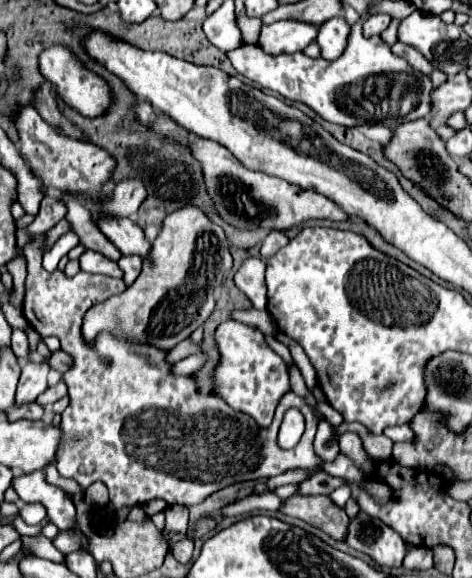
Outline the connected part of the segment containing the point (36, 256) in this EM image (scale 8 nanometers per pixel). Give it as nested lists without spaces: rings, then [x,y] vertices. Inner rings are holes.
[[[44,235],[36,237],[30,245],[24,247],[26,259],[28,259],[28,279],[26,279],[26,299],[24,299],[24,315],[28,323],[42,335],[54,335],[60,339],[60,349],[72,357],[70,369],[62,375],[66,387],[68,387],[68,397],[70,405],[62,413],[62,423],[60,423],[60,445],[56,453],[56,467],[60,475],[72,477],[78,481],[80,487],[90,487],[94,481],[104,481],[110,491],[108,505],[98,507],[94,511],[94,527],[98,521],[98,527],[114,525],[116,523],[116,513],[122,507],[134,507],[142,505],[150,499],[164,499],[170,505],[198,505],[212,493],[232,485],[232,483],[242,483],[250,479],[268,479],[274,475],[280,475],[292,467],[302,467],[310,469],[318,465],[318,457],[314,455],[312,441],[316,433],[318,419],[312,413],[312,409],[294,393],[286,393],[276,409],[274,421],[268,429],[260,429],[254,419],[246,417],[244,413],[236,413],[230,409],[222,399],[216,395],[198,395],[196,385],[190,377],[174,377],[170,373],[170,365],[164,361],[166,351],[148,347],[148,345],[132,345],[132,343],[122,343],[116,341],[112,335],[102,333],[96,339],[94,347],[88,347],[82,337],[80,337],[80,325],[84,313],[96,305],[106,301],[108,297],[122,293],[126,289],[124,281],[120,279],[110,279],[106,275],[88,275],[88,273],[78,273],[76,277],[68,279],[62,271],[48,273],[42,269],[42,253],[44,253]],[[108,359],[110,363],[104,365],[102,361]],[[288,409],[298,409],[302,411],[306,419],[306,429],[300,439],[300,443],[284,451],[276,445],[276,433],[282,423],[282,417]]]

